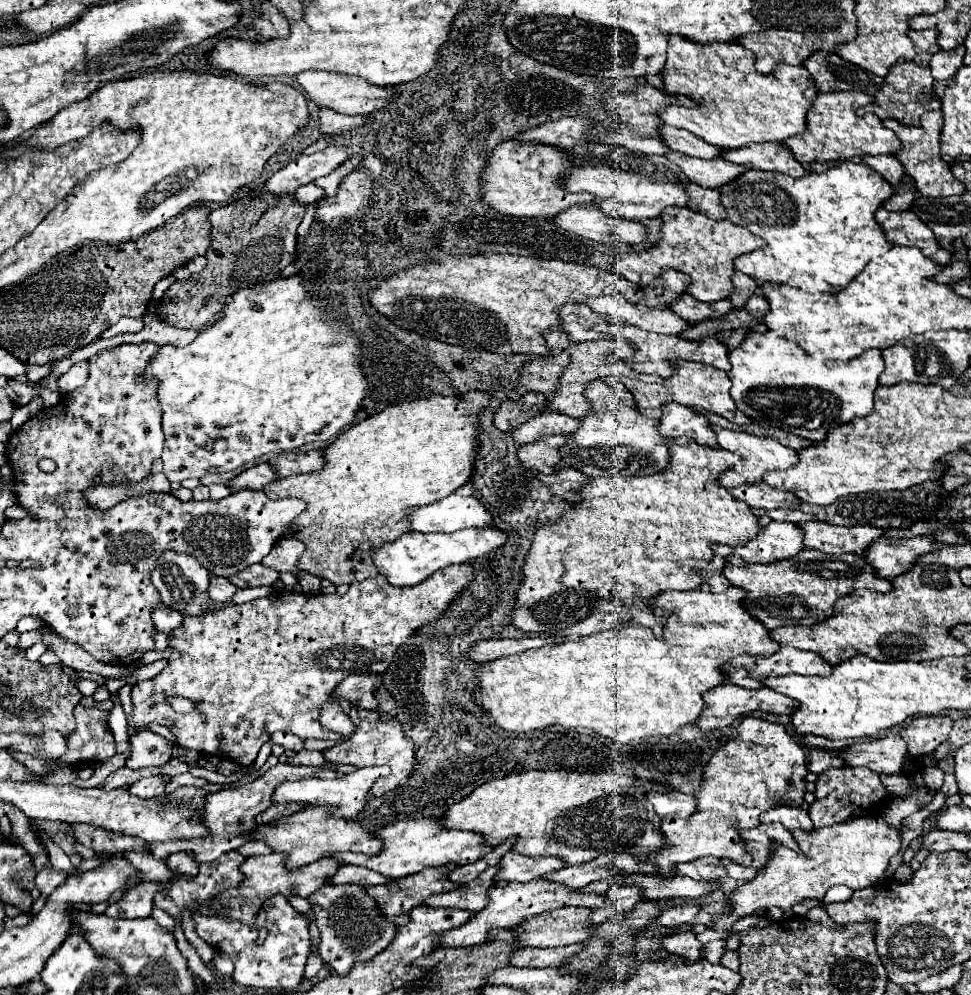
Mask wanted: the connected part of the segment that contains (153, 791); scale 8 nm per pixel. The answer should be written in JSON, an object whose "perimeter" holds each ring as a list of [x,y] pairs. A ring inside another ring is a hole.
{"perimeter":[[[154,775],[154,777],[150,777],[150,779],[140,779],[140,781],[136,781],[136,783],[130,787],[130,793],[132,793],[132,795],[138,795],[138,797],[156,797],[156,795],[164,793],[166,783],[168,783],[168,775]]]}

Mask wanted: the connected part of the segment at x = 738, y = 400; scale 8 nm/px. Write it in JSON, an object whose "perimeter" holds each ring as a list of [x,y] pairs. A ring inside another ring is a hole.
{"perimeter":[[[774,331],[748,333],[744,343],[730,351],[730,363],[730,395],[742,413],[768,427],[778,427],[812,441],[826,441],[834,427],[846,425],[854,417],[870,415],[874,411],[872,397],[878,387],[878,377],[884,371],[882,351],[878,349],[862,353],[846,363],[816,359],[794,339],[780,337]],[[766,387],[794,389],[796,393],[766,391]]]}

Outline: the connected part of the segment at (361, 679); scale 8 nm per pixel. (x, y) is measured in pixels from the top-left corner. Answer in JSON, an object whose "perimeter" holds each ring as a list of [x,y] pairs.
{"perimeter":[[[362,673],[352,675],[340,683],[340,689],[336,689],[336,697],[348,697],[350,703],[358,701],[362,709],[374,709],[378,711],[378,699],[376,699],[376,687],[382,683],[382,675],[376,673]]]}

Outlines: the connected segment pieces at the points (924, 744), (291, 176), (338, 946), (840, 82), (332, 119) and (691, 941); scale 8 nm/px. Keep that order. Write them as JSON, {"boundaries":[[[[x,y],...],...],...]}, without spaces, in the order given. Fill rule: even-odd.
{"boundaries":[[[[920,717],[910,721],[902,731],[900,737],[908,743],[908,753],[912,759],[916,755],[928,755],[936,749],[950,733],[954,721],[950,717]]],[[[328,145],[322,151],[316,151],[312,155],[300,155],[296,161],[288,163],[280,171],[276,171],[262,187],[260,193],[294,193],[300,185],[312,183],[318,177],[324,177],[332,173],[338,165],[342,165],[348,159],[348,147]]],[[[356,883],[324,885],[308,897],[320,931],[320,957],[332,965],[338,975],[348,975],[356,963],[370,961],[382,953],[398,933],[398,925],[390,923],[376,899],[366,893],[366,887]]],[[[814,53],[812,57],[808,57],[806,69],[814,77],[818,91],[822,93],[862,91],[868,95],[876,95],[884,85],[882,77],[860,69],[858,65],[842,59],[836,53]]],[[[320,109],[320,131],[322,133],[344,133],[364,125],[364,115],[342,115],[332,109]]],[[[678,931],[678,933],[672,933],[670,937],[664,939],[664,947],[672,955],[682,955],[690,961],[700,961],[704,943],[698,941],[696,933],[692,933],[692,931]]]]}

